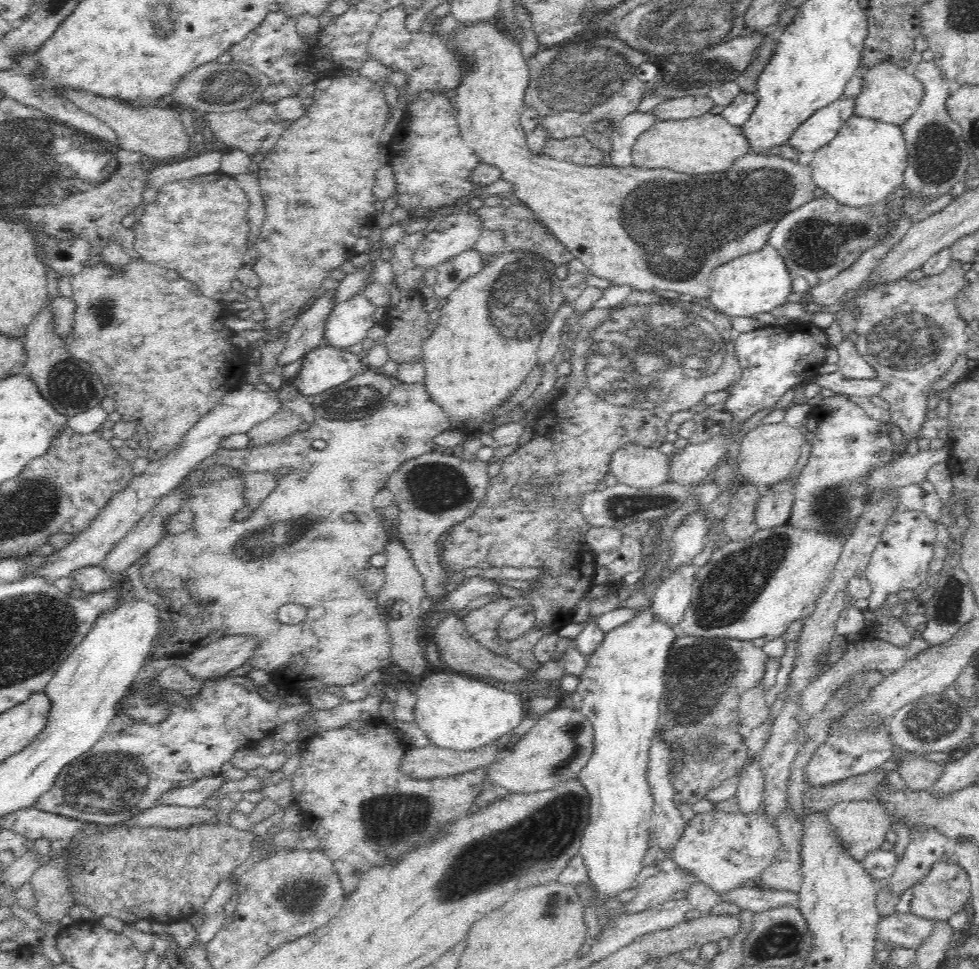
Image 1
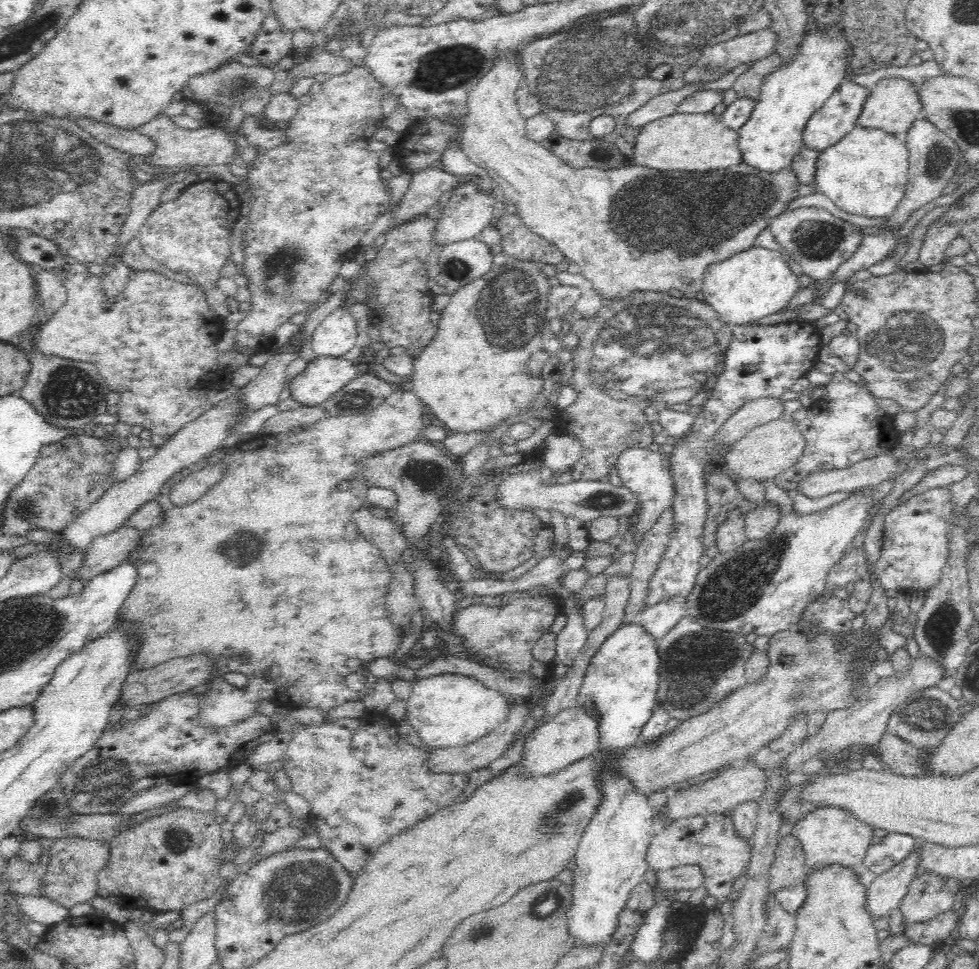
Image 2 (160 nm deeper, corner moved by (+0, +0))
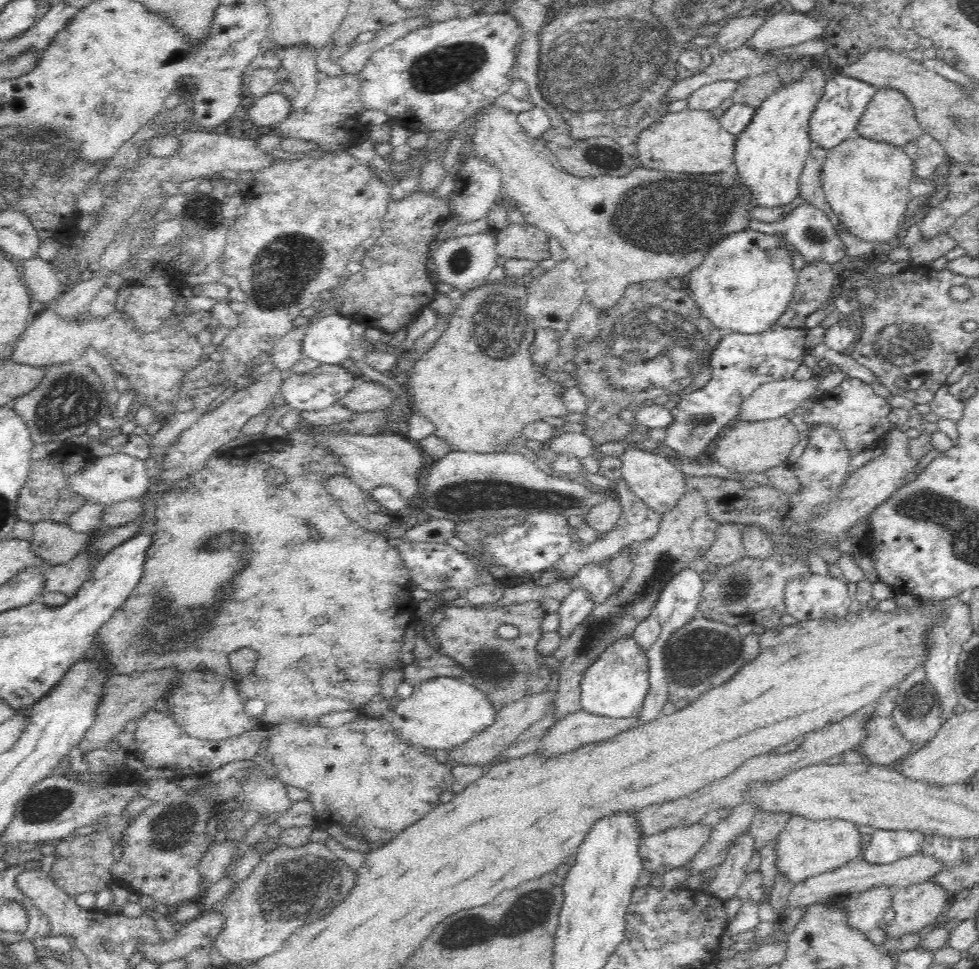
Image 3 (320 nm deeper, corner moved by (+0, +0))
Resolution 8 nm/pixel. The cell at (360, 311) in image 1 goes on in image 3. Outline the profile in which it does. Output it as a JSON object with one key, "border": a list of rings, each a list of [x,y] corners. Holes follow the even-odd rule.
{"border":[[[335,313],[326,318],[316,317],[308,327],[308,332],[302,341],[302,353],[305,357],[320,362],[322,365],[340,365],[347,359],[353,350],[354,336],[350,330],[351,320],[341,313]]]}

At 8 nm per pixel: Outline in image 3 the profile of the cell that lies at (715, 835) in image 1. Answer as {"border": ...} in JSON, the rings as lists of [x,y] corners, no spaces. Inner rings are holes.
{"border":[[[695,823],[691,826],[670,828],[654,835],[646,835],[640,840],[639,847],[639,855],[644,869],[663,876],[665,873],[670,873],[670,870],[688,864],[694,859],[694,855],[708,844],[712,830],[714,830],[713,826]]]}

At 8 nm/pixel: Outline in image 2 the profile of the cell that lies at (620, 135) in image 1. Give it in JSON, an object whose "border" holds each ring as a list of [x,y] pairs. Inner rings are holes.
{"border":[[[700,82],[685,83],[682,85],[682,88],[659,94],[656,98],[644,104],[644,106],[641,106],[636,112],[627,116],[627,127],[641,129],[646,124],[658,120],[663,116],[678,113],[680,102],[687,96],[695,93],[698,88],[702,88],[702,85]]]}

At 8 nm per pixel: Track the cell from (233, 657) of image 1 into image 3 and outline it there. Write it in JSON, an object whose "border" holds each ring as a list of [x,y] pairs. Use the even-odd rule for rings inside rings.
{"border":[[[162,668],[130,674],[110,675],[103,686],[101,699],[97,704],[97,715],[94,724],[84,733],[82,740],[77,744],[83,754],[92,750],[104,750],[110,740],[117,738],[124,731],[126,724],[134,718],[140,718],[145,712],[152,709],[154,702],[162,697],[179,681],[179,672],[175,668]]]}

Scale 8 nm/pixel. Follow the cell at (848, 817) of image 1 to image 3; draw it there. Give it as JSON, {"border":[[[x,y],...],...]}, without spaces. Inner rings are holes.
{"border":[[[792,815],[786,827],[780,832],[776,852],[776,872],[796,884],[824,874],[862,858],[864,845],[861,833],[854,823],[841,819],[810,820]]]}

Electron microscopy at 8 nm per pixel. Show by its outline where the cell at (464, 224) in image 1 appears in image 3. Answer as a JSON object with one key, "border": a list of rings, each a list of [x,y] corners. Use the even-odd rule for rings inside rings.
{"border":[[[467,156],[457,174],[458,186],[448,196],[451,217],[459,222],[469,223],[488,216],[492,206],[503,198],[501,171],[492,163],[482,161],[480,157]]]}

